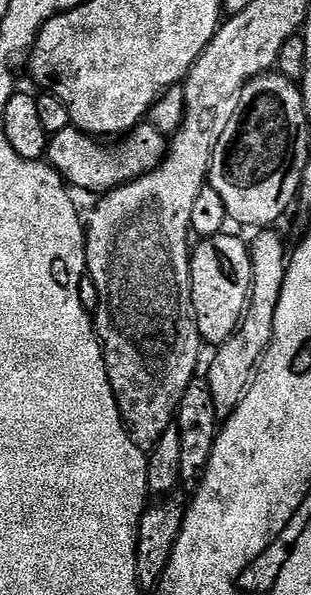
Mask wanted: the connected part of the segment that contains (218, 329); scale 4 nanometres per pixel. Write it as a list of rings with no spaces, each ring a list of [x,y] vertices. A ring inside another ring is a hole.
[[[223,233],[203,238],[202,243],[193,248],[190,257],[190,284],[192,285],[192,305],[194,320],[198,322],[198,332],[207,344],[221,345],[228,342],[238,330],[250,301],[252,285],[252,261],[247,240]]]

